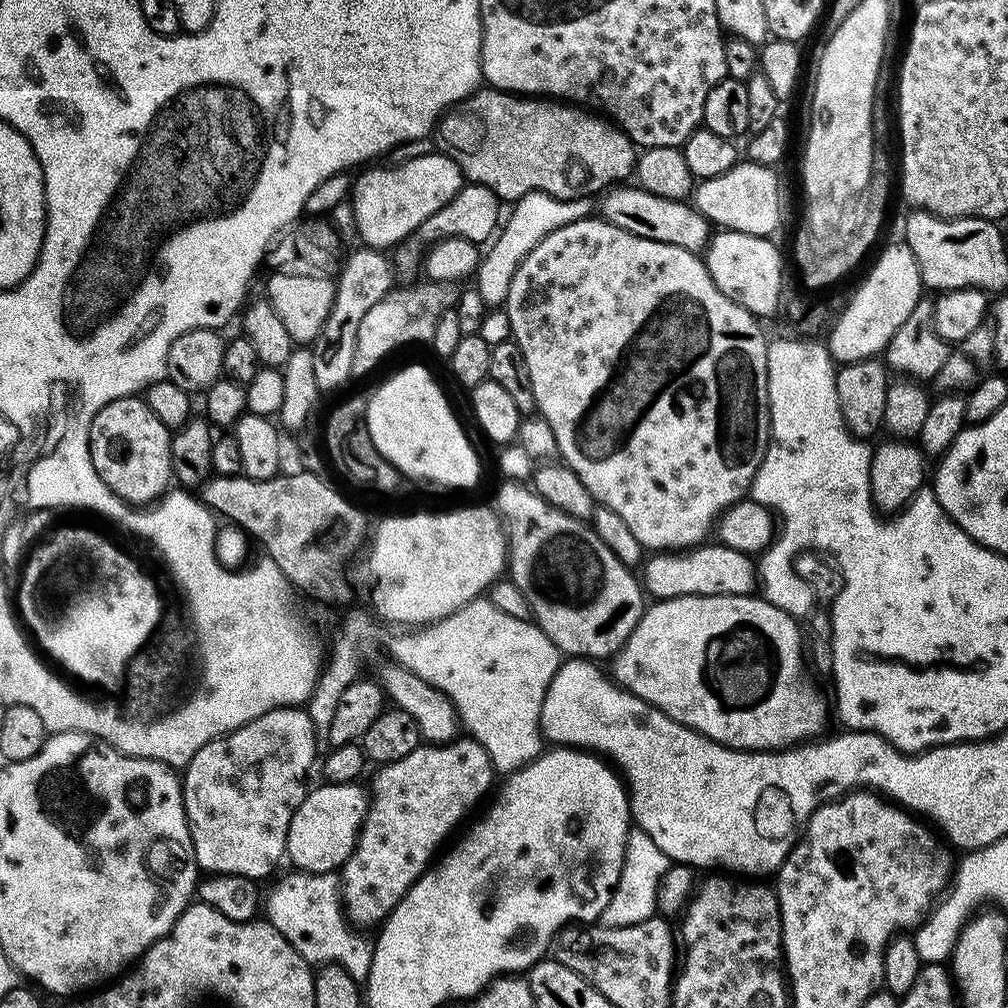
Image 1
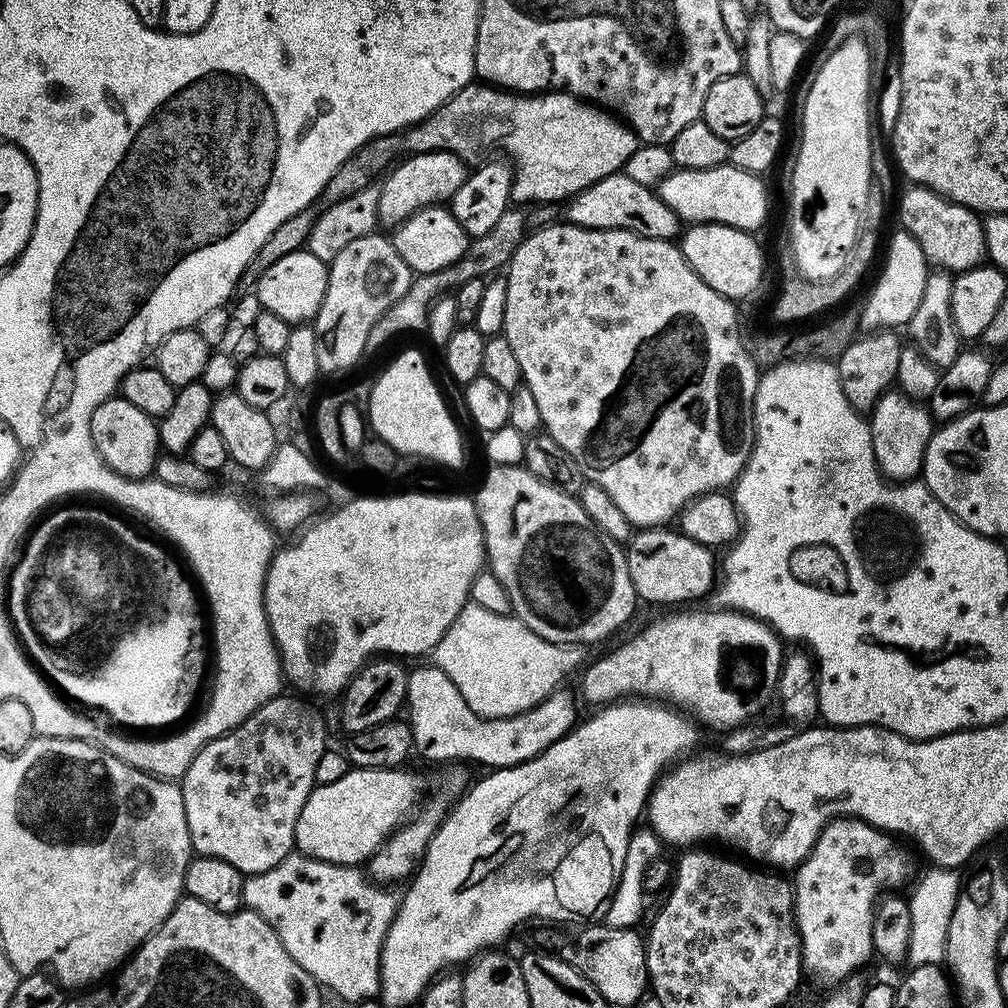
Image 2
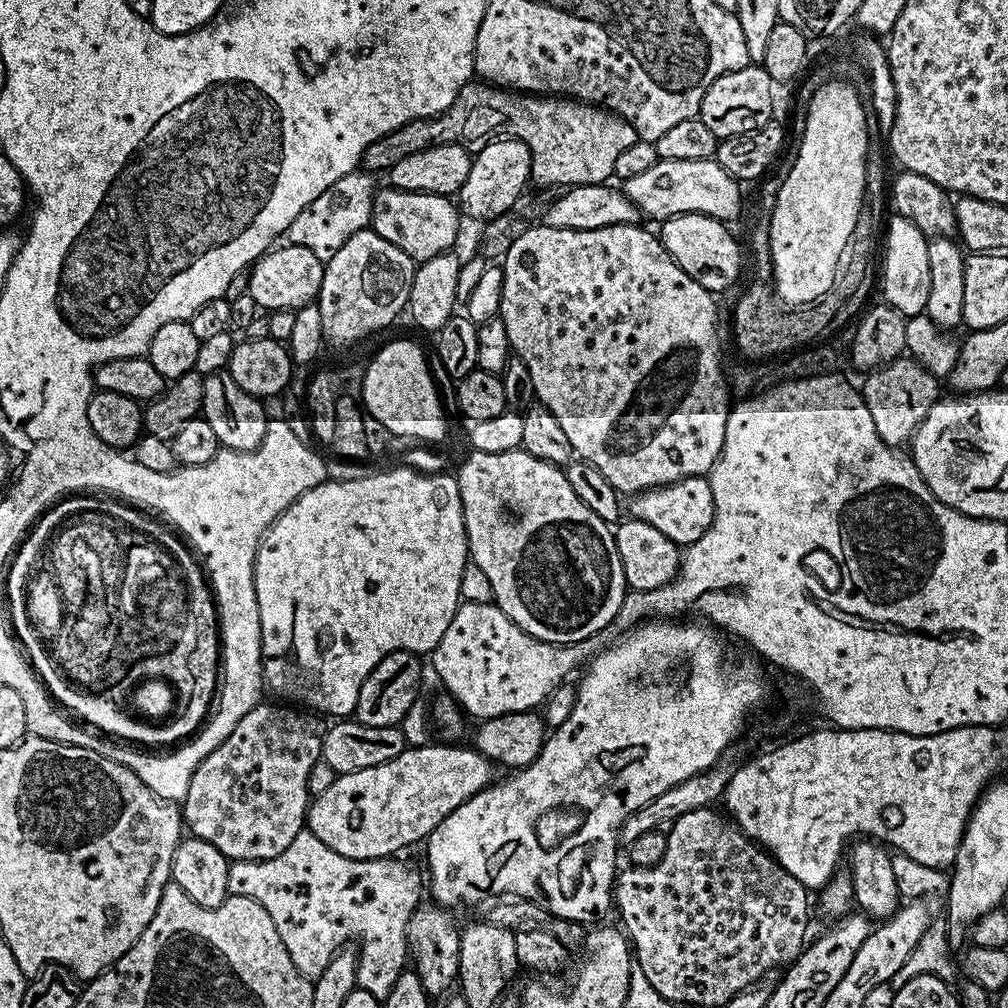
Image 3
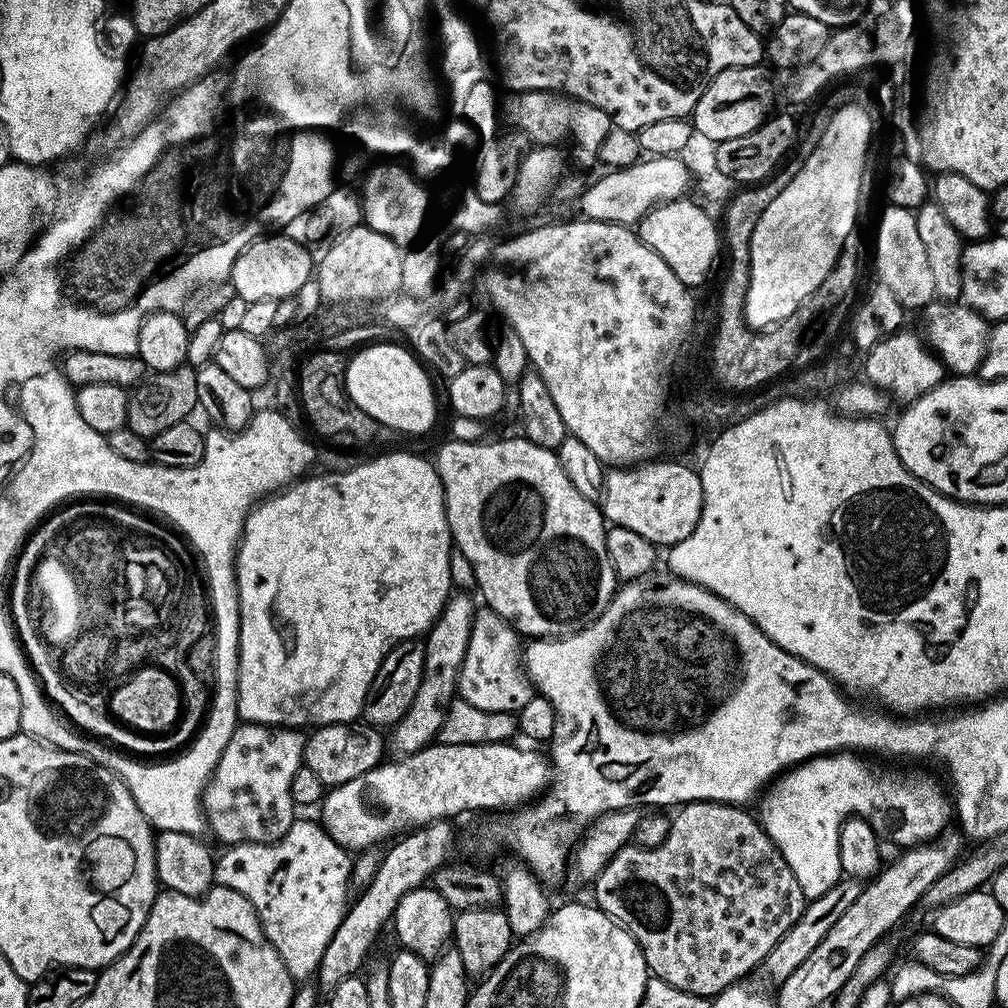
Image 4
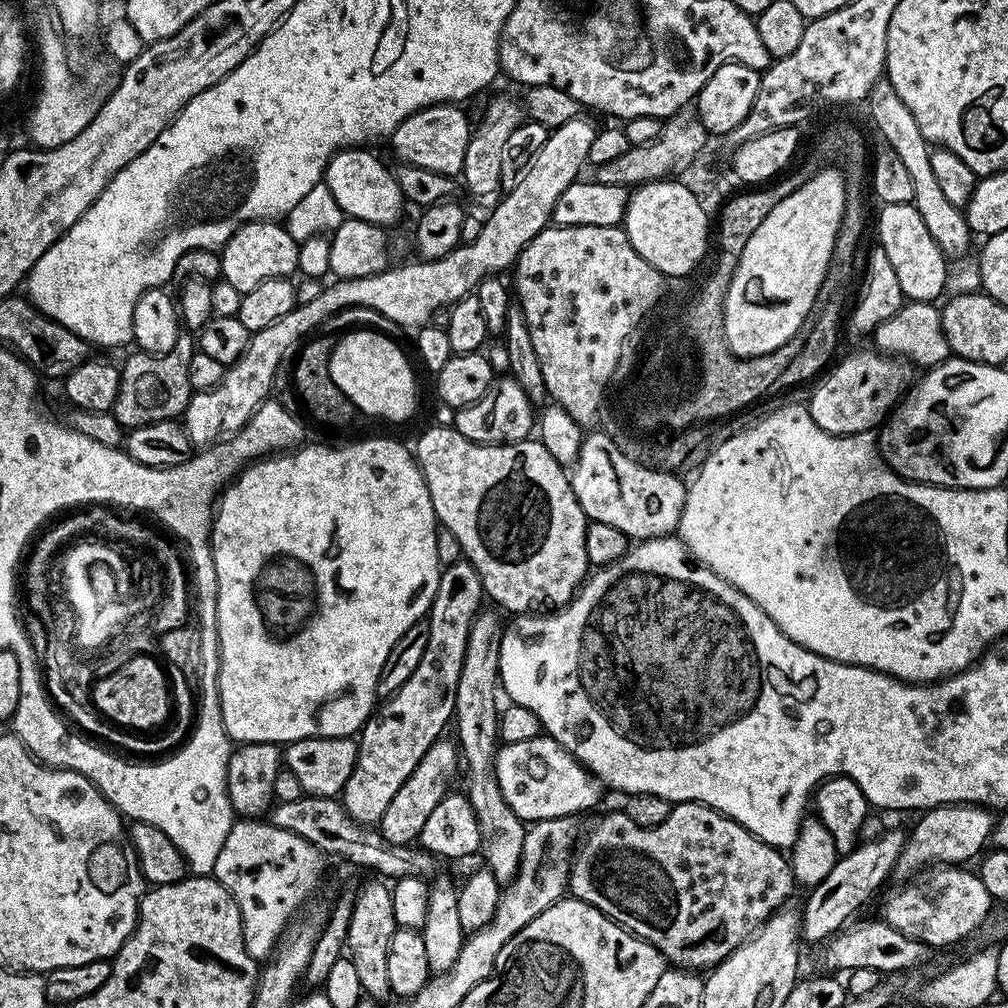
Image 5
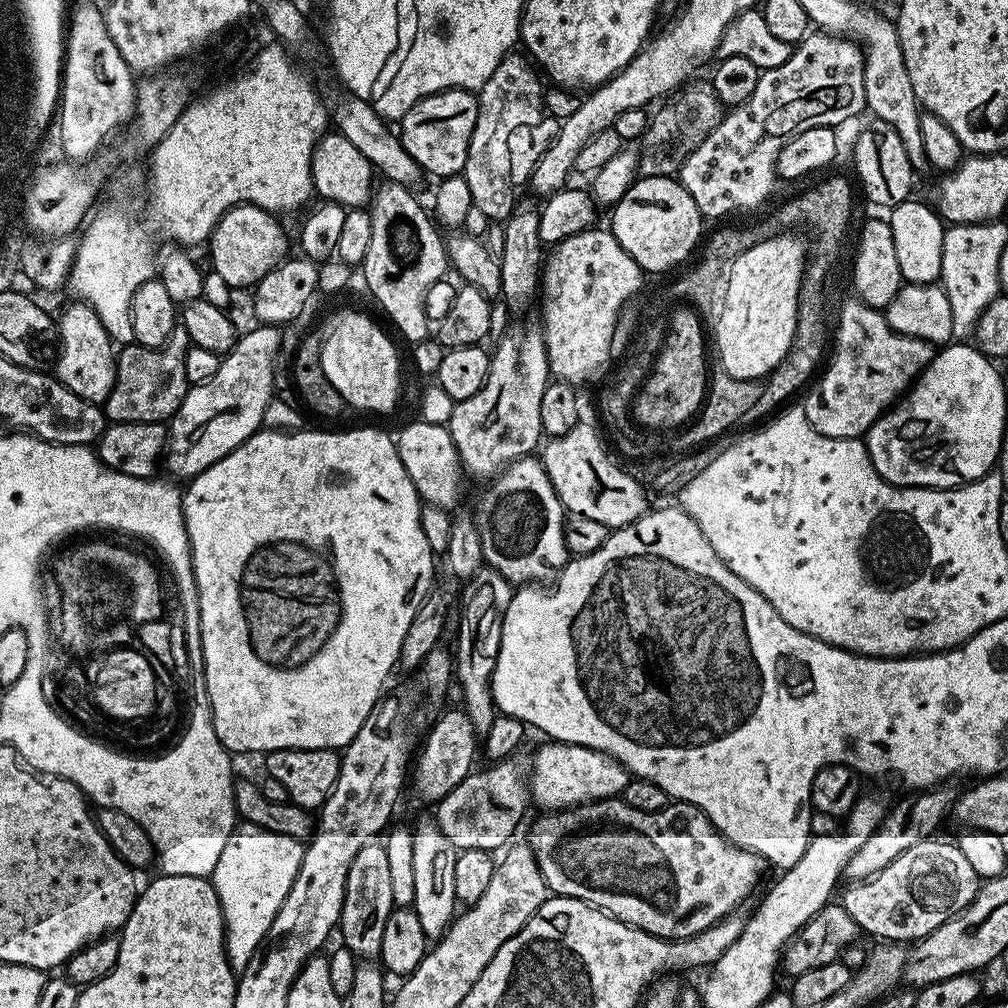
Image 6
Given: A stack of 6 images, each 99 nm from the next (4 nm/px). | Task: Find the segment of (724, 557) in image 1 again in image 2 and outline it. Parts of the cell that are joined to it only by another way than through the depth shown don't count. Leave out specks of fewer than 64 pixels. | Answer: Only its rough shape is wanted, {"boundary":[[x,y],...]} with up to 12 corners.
{"boundary":[[668,526],[627,541],[630,582],[648,604],[713,591],[718,556]]}

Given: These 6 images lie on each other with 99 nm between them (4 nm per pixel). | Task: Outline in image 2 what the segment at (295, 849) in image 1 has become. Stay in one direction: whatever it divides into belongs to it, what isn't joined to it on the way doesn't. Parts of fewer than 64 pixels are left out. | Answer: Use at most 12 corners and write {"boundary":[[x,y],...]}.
{"boundary":[[407,768],[313,788],[295,849],[355,867],[417,807]]}

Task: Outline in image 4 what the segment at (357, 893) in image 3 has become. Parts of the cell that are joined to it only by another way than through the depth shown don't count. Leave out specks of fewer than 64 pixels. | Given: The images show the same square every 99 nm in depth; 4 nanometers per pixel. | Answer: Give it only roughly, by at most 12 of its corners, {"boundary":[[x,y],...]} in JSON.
{"boundary":[[315,819],[233,844],[215,883],[254,906],[293,981],[350,907],[353,857]]}

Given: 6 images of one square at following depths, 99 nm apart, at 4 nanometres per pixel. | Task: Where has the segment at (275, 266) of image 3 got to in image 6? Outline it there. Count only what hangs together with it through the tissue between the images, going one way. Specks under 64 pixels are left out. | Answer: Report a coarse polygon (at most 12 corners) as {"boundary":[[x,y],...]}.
{"boundary":[[229,208],[210,237],[210,268],[232,290],[285,259],[279,219]]}

